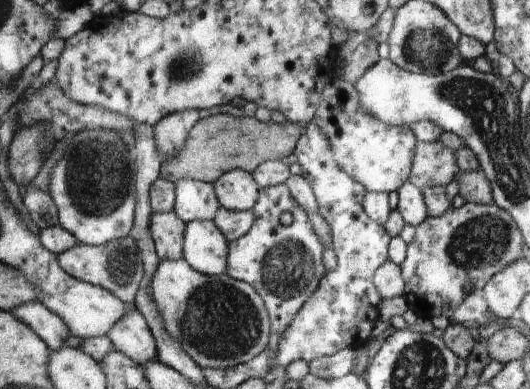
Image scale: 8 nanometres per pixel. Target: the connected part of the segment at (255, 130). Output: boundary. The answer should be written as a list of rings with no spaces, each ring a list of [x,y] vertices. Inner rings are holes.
[[[216,114],[207,118],[199,119],[190,133],[186,143],[186,150],[172,160],[164,160],[161,163],[161,170],[158,178],[171,181],[173,184],[184,178],[192,178],[201,182],[212,184],[218,180],[224,172],[230,172],[234,168],[242,168],[252,173],[266,159],[282,160],[295,151],[305,127],[294,122],[261,122],[253,117],[235,117],[230,114]]]

